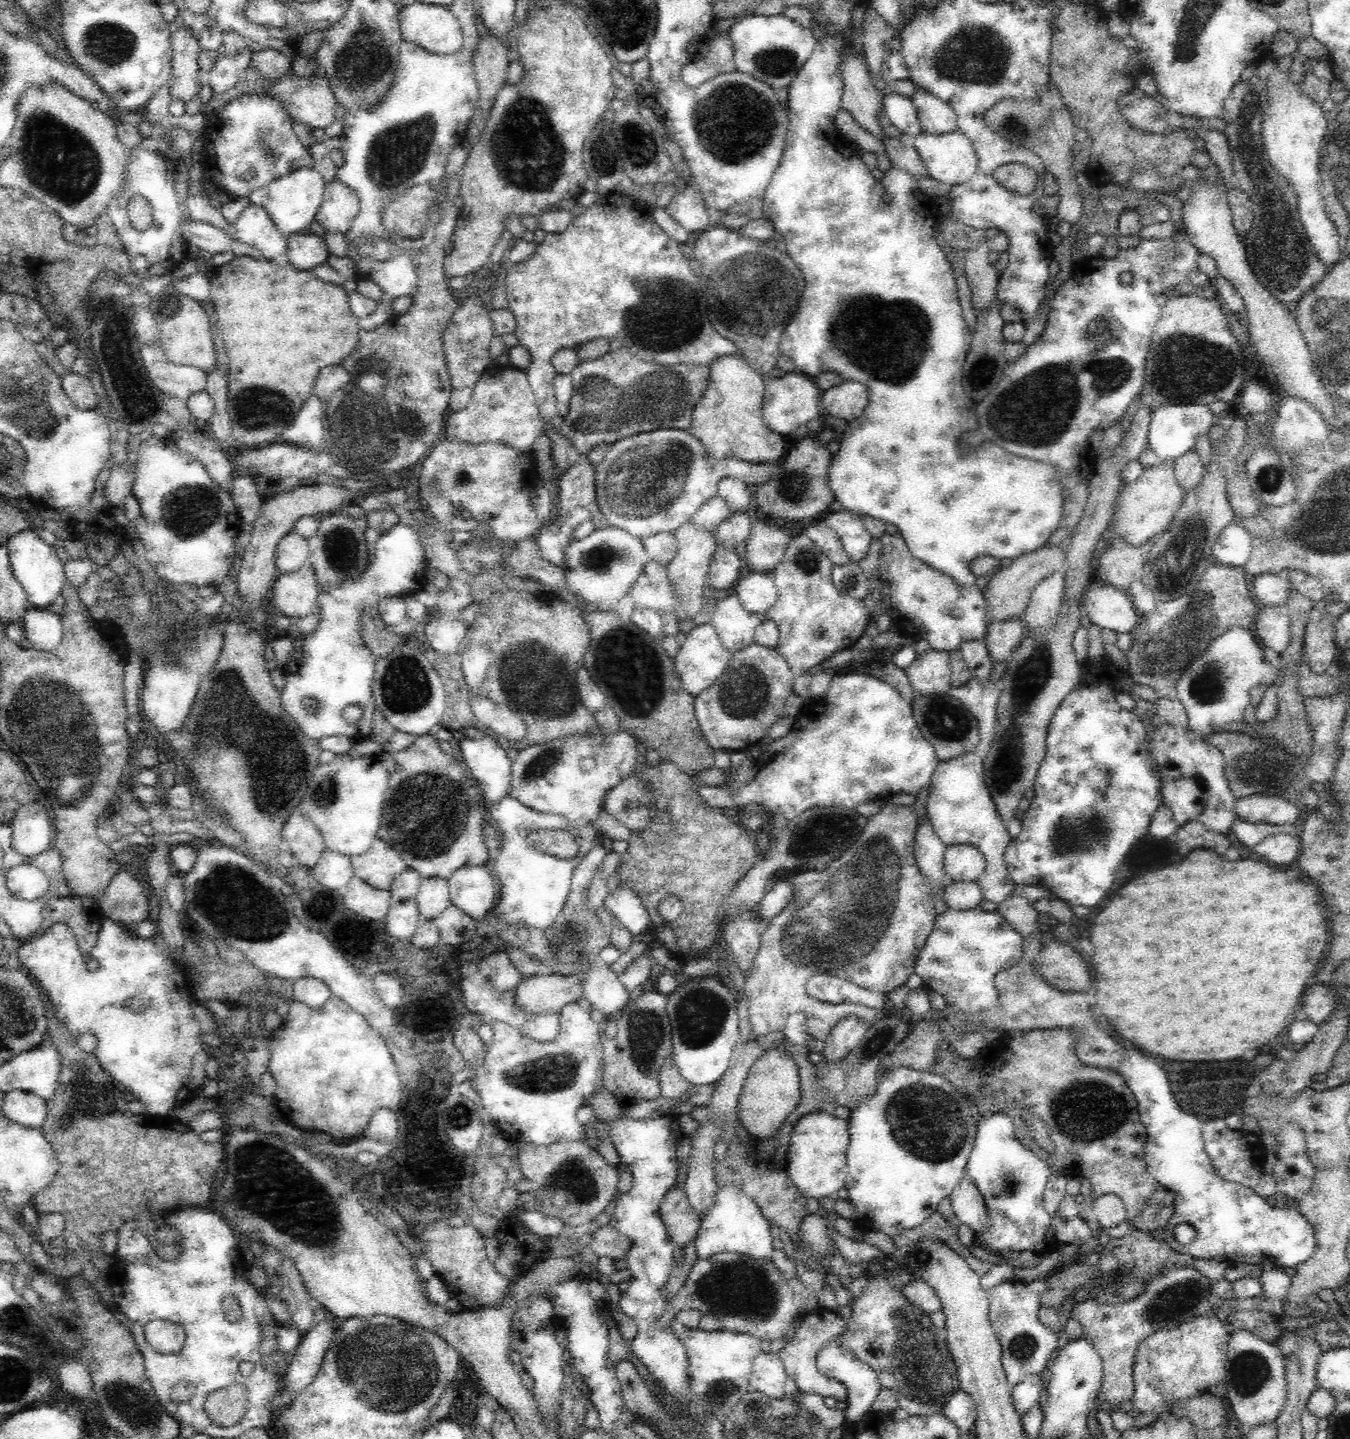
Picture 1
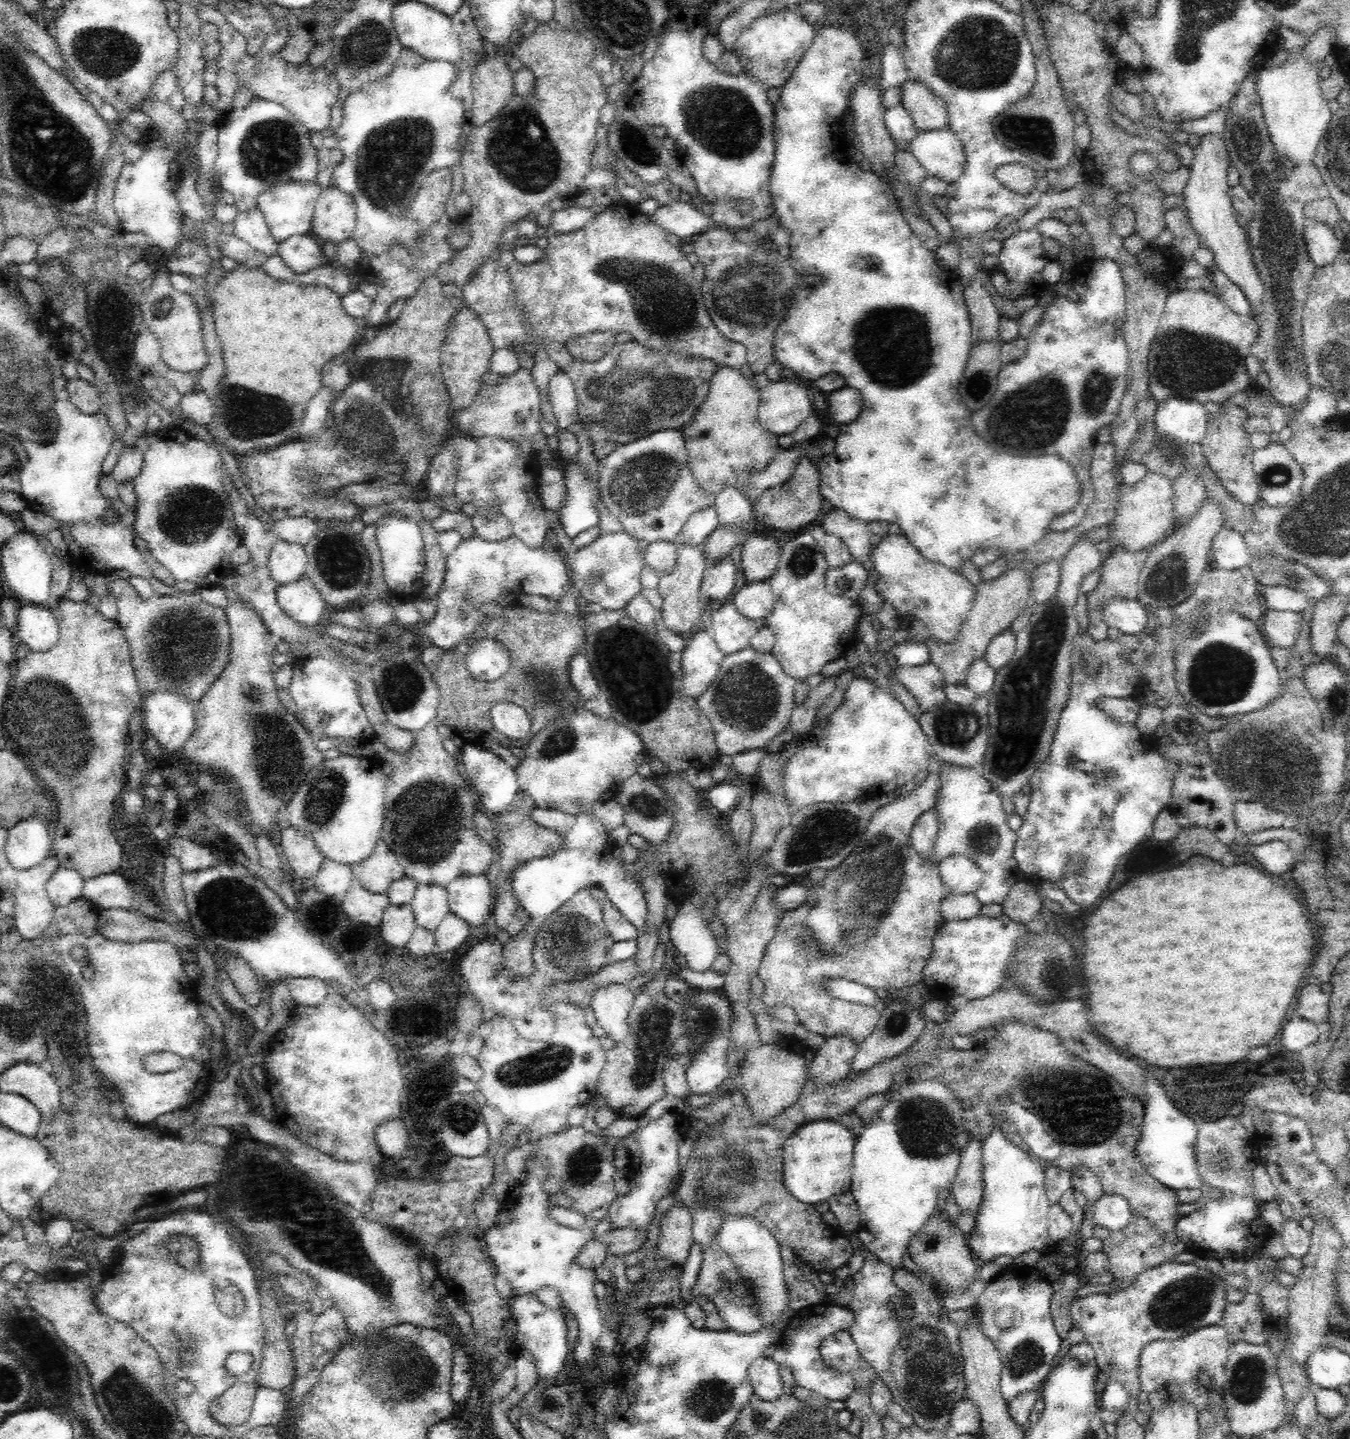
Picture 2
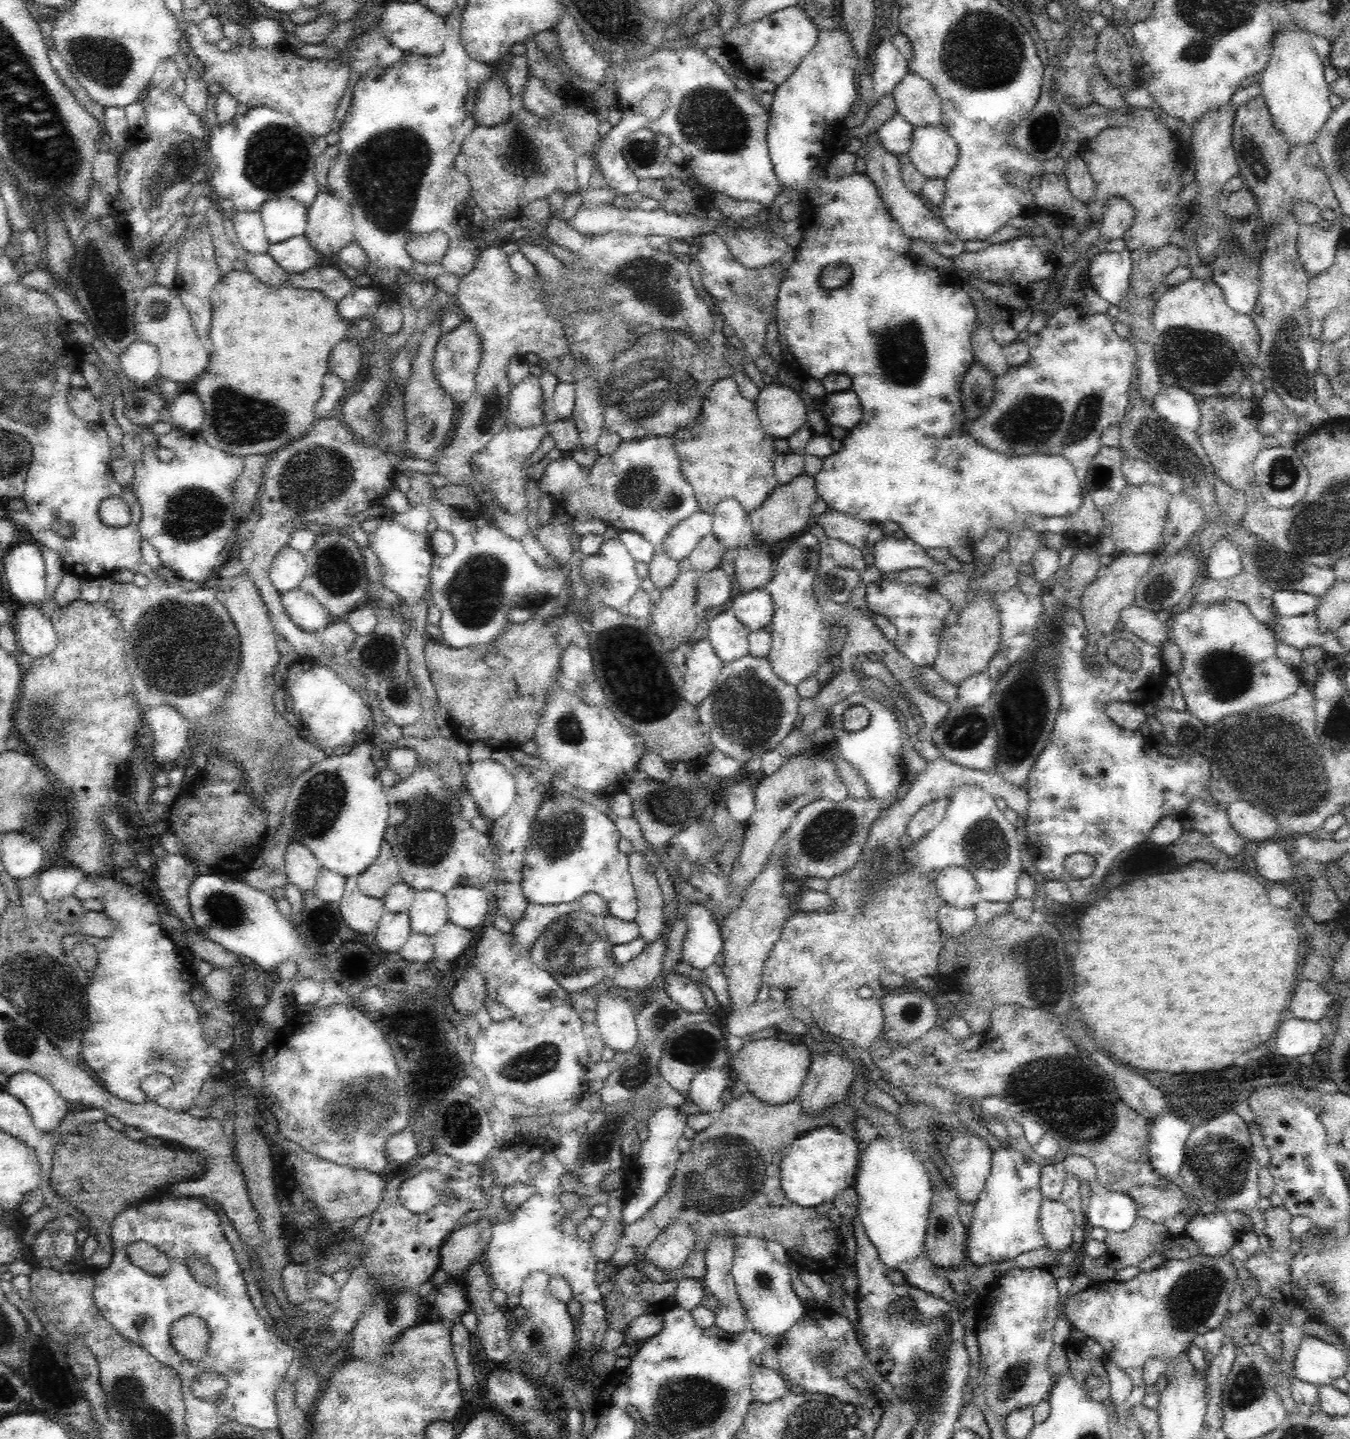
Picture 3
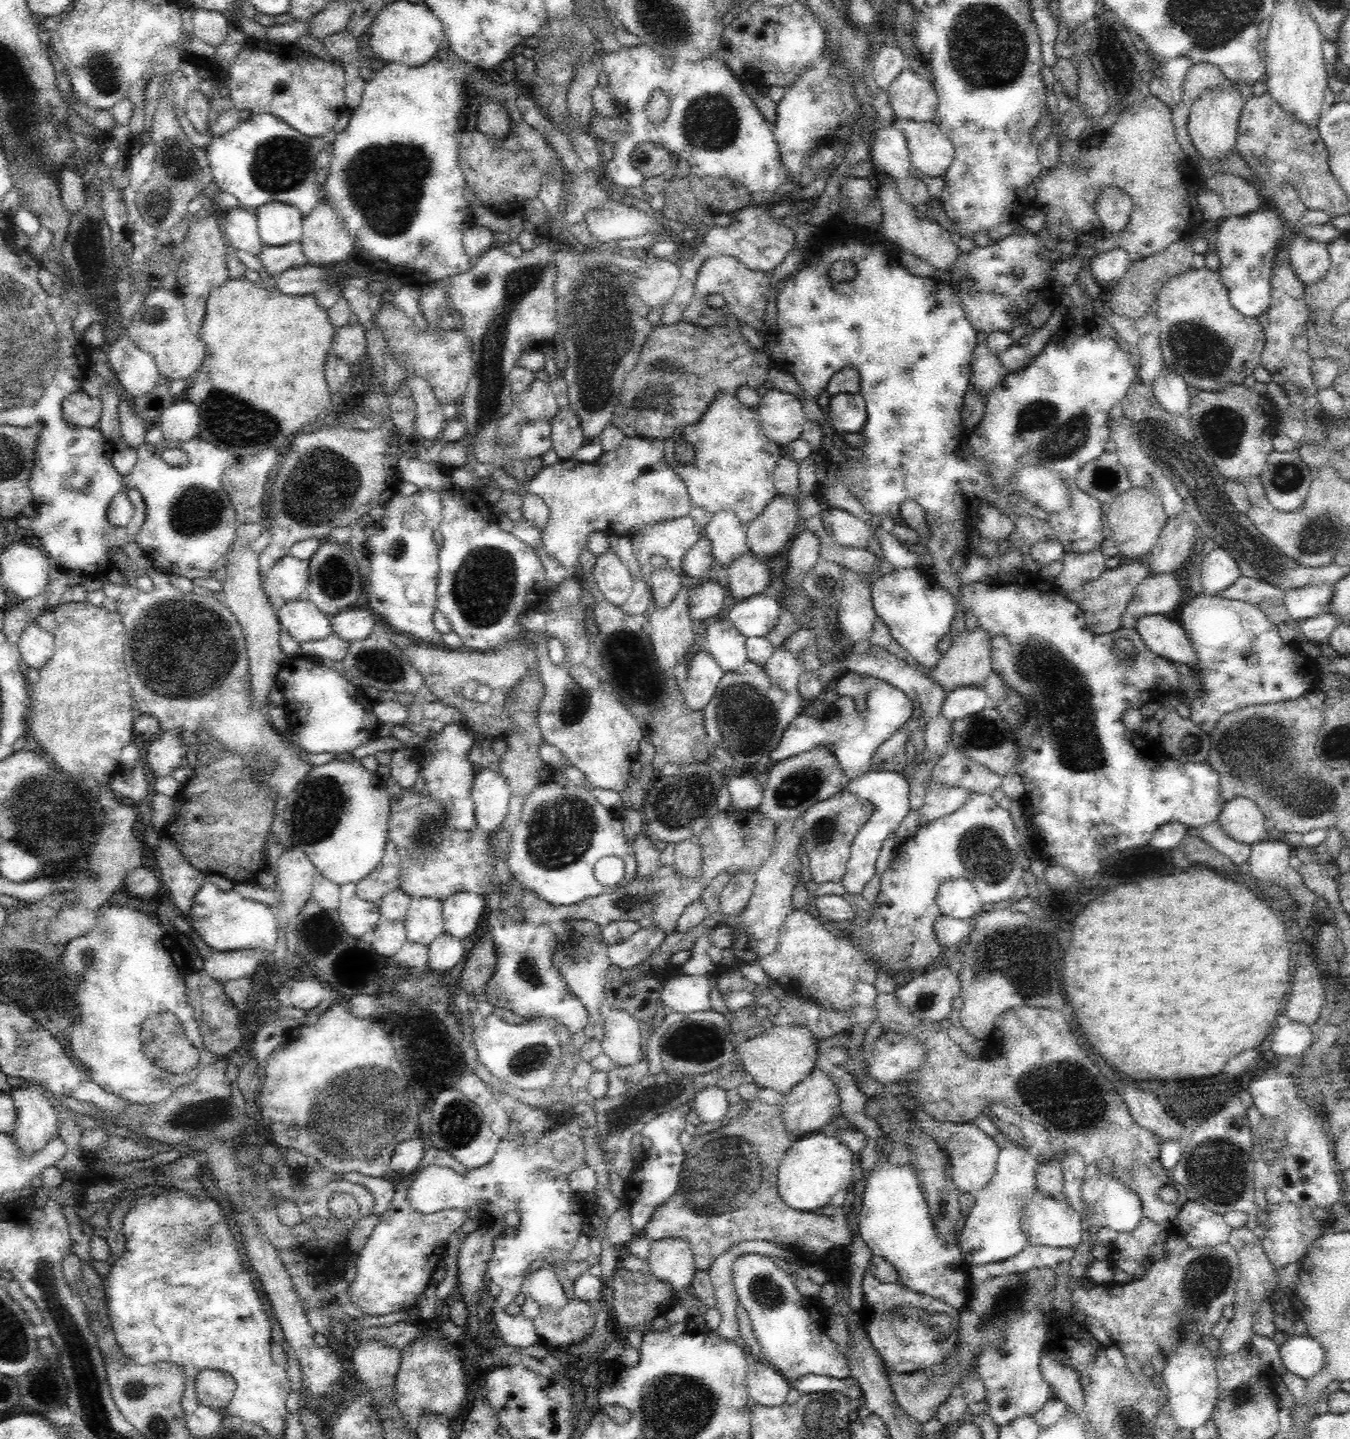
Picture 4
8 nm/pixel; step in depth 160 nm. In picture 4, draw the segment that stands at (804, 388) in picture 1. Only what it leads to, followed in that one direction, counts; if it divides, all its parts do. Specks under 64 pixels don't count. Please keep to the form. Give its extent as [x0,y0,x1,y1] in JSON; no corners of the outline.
[756,389,806,447]

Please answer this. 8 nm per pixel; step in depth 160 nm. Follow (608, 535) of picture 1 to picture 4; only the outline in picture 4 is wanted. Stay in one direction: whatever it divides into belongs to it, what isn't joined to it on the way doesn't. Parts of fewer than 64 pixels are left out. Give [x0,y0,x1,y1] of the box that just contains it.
[592,548,634,606]

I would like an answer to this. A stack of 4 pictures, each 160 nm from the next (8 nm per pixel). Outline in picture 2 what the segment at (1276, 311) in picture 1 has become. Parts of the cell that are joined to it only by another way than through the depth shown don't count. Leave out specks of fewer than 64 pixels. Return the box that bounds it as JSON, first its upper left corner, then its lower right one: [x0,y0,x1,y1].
[1182,133,1264,306]

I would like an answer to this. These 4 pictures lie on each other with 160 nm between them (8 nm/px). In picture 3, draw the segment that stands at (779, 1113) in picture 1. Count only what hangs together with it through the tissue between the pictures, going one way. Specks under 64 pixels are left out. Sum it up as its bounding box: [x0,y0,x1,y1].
[729,1030,812,1104]

